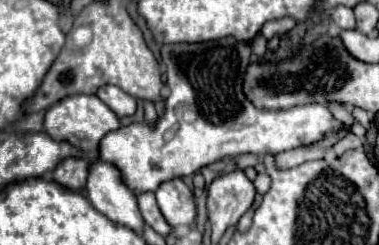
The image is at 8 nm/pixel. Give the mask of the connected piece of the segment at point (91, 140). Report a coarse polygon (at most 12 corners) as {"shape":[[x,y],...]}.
{"shape":[[96,95],[48,109],[44,131],[96,159],[118,115]]}

